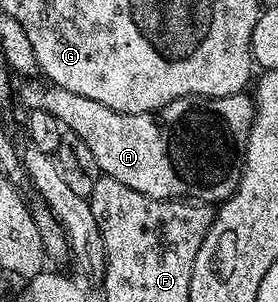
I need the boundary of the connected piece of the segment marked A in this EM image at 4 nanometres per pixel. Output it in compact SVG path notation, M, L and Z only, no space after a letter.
M28 77L19 84L18 99L25 103L28 111L45 111L59 119L67 130L82 137L94 161L98 161L101 176L122 181L130 189L138 189L146 197L155 199L178 199L199 201L204 205L219 205L230 198L240 180L240 170L244 167L244 148L248 145L248 134L252 119L256 115L253 96L248 93L210 97L209 95L187 95L170 101L157 111L142 113L122 113L102 105L102 101L90 101L70 89L49 85L36 77Z

